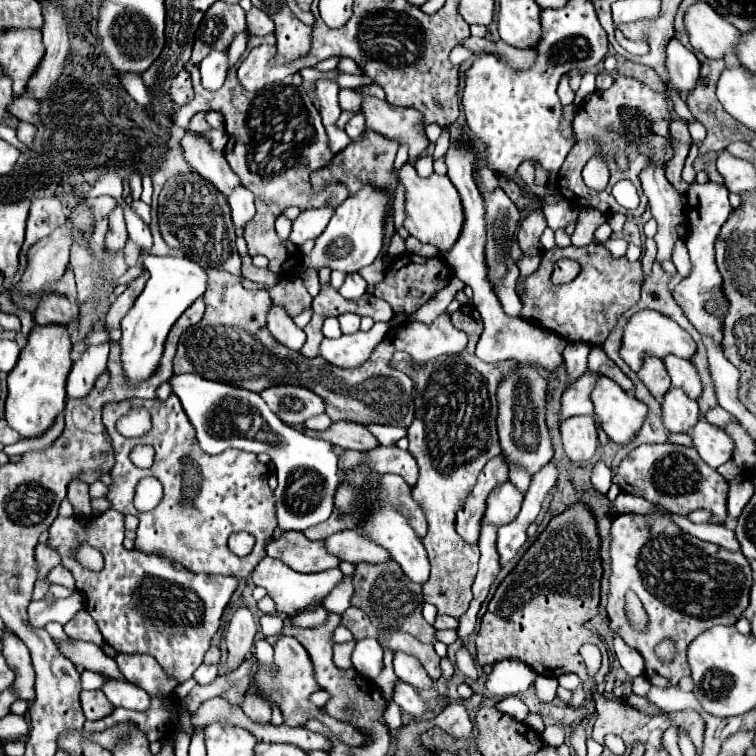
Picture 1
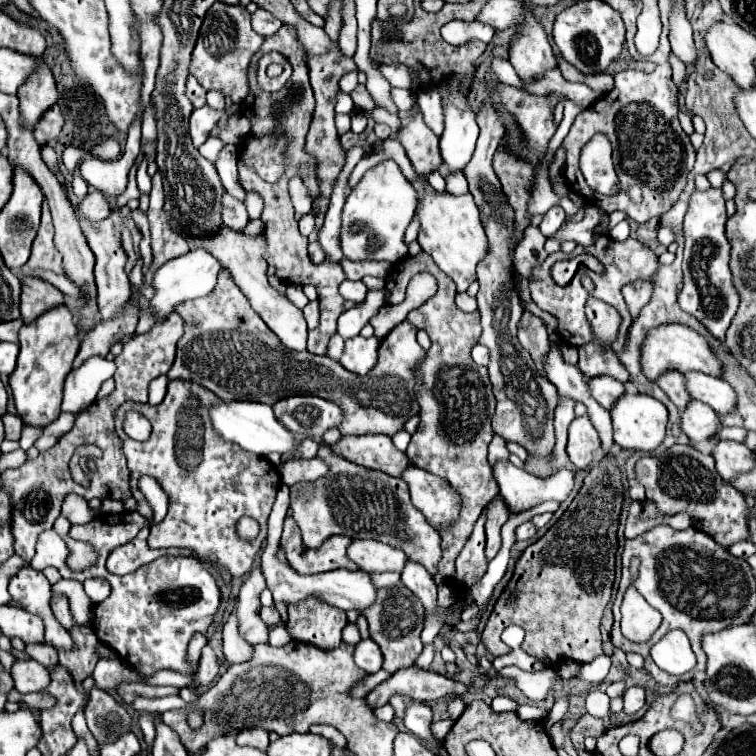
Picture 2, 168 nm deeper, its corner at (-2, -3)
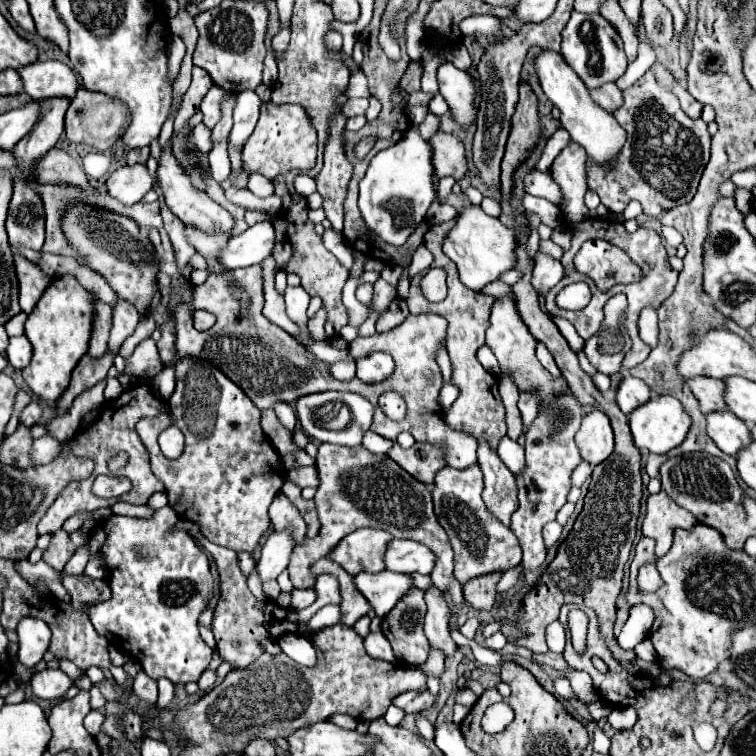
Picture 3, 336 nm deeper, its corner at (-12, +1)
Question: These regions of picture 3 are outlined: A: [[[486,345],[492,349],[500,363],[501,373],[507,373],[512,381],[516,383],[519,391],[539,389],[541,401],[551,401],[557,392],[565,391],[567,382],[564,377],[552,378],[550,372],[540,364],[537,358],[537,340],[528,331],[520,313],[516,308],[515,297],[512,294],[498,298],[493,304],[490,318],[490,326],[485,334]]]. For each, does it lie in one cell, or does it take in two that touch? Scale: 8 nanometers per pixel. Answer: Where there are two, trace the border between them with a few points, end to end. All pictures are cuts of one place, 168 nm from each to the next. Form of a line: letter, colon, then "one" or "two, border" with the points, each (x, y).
A: one

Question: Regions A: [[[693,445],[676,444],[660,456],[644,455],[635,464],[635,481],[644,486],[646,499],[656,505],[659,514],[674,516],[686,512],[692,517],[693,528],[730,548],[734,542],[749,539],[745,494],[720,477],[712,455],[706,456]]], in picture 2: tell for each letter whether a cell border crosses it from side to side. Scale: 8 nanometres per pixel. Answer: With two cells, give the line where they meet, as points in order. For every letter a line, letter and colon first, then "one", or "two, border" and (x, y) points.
A: one

